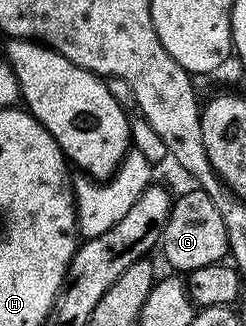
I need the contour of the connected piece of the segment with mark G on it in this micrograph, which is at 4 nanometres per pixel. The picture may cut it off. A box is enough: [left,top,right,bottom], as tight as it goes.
[160,189,229,273]

